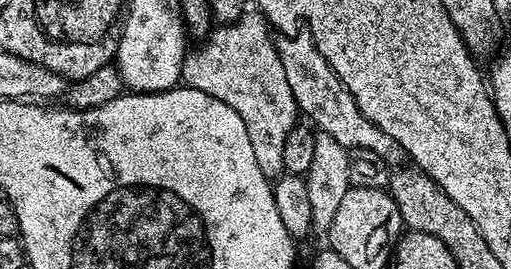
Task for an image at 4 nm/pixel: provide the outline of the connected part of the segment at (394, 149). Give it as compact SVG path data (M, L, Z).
M301 32L295 38L274 38L274 46L278 50L280 56L280 64L284 64L284 76L288 76L288 88L292 88L292 96L296 100L299 111L303 115L306 114L315 122L313 125L319 131L328 136L332 136L332 140L336 140L336 144L345 146L351 152L360 149L367 149L374 152L376 156L385 161L387 164L394 164L397 158L400 158L400 151L397 144L389 138L386 133L378 126L373 126L360 112L360 108L356 104L356 100L348 92L348 88L344 88L344 84L340 80L340 76L336 76L334 69L328 64L328 60L324 60L324 56L320 56L320 52L316 48L316 44L309 36L309 33Z

